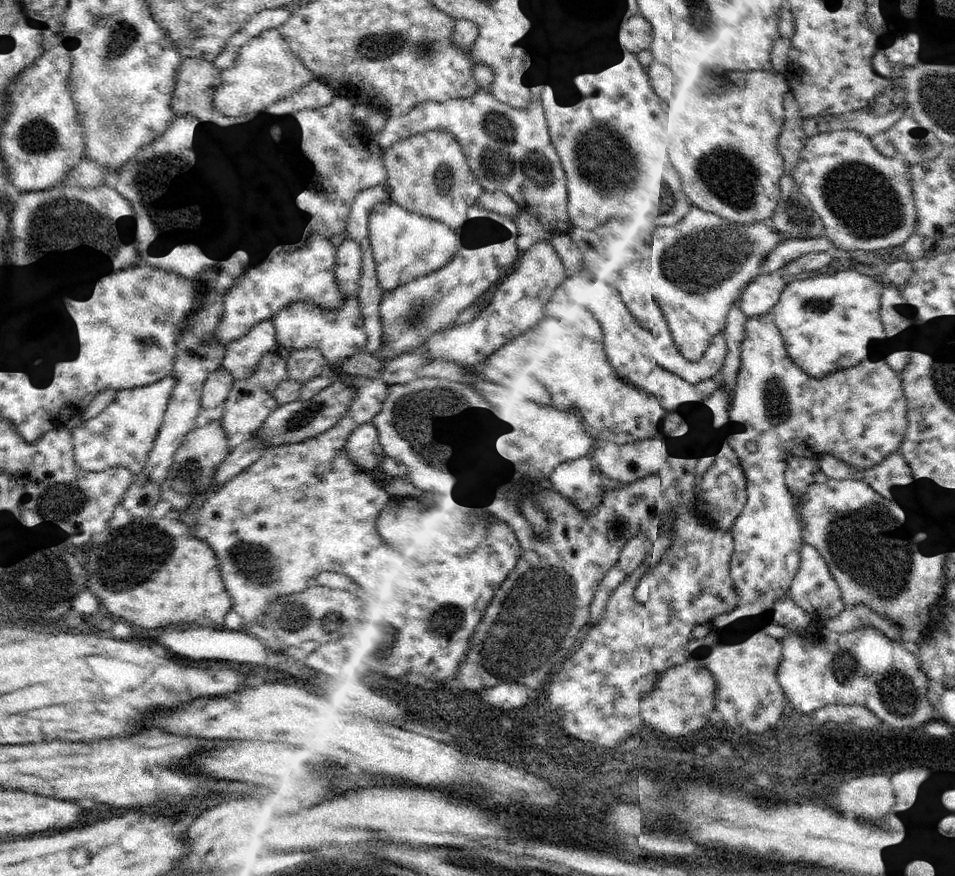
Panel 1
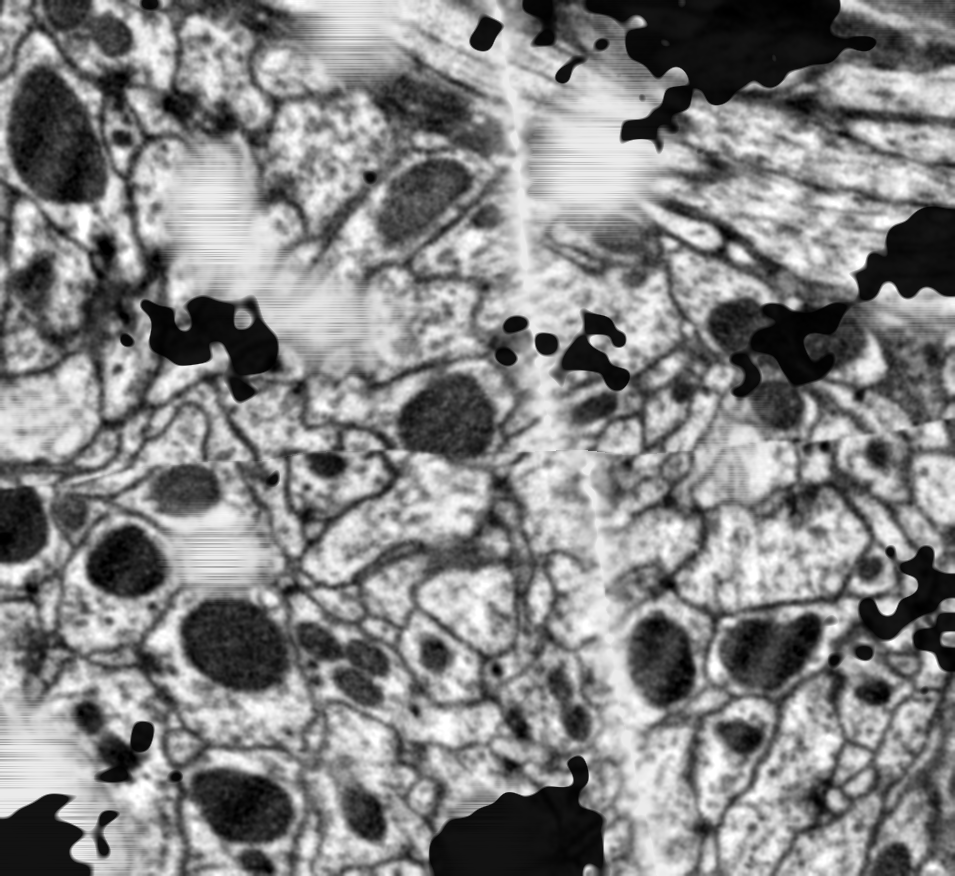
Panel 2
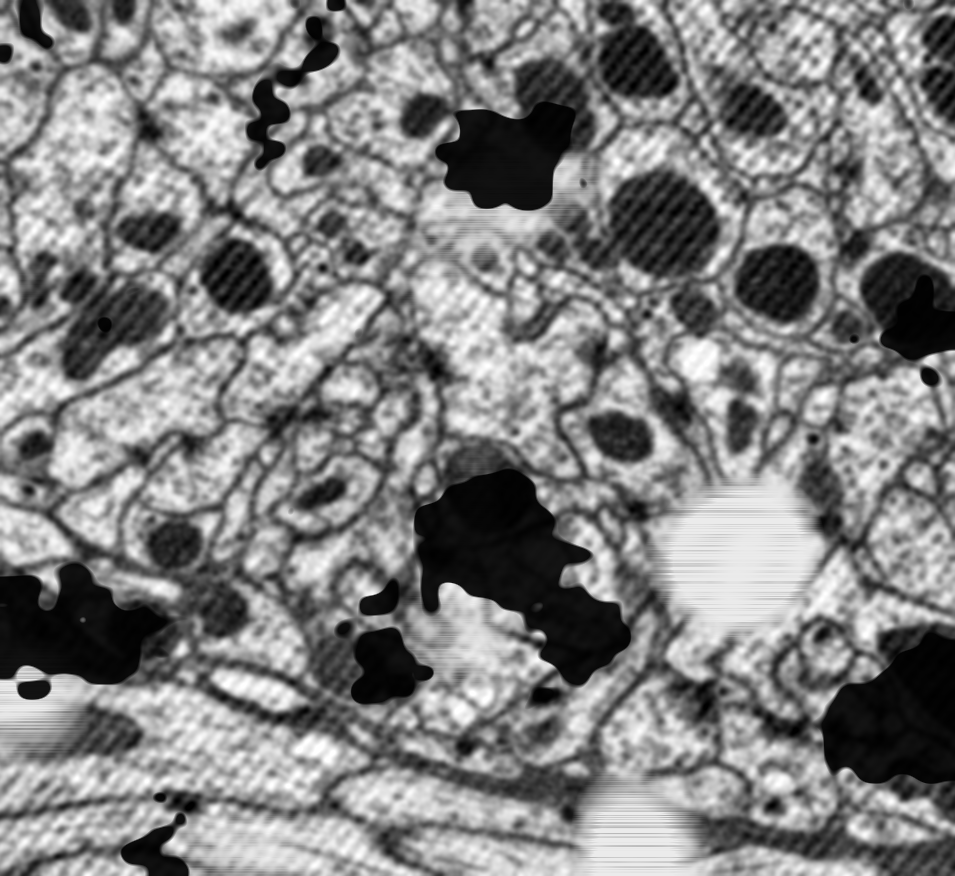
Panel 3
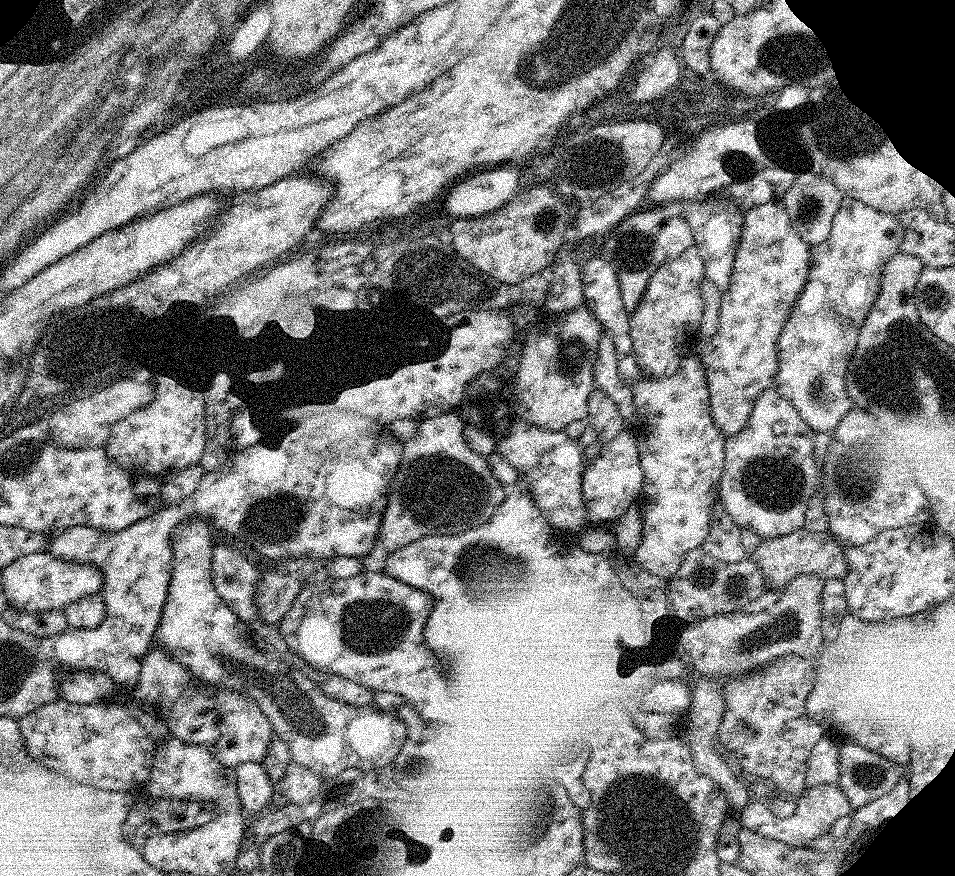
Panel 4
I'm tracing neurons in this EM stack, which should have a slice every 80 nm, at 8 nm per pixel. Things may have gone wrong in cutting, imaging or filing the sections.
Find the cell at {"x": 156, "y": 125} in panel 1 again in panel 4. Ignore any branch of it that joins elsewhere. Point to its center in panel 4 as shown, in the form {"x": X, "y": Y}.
{"x": 897, "y": 573}

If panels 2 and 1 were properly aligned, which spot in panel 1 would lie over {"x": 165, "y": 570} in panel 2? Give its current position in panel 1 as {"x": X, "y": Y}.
{"x": 692, "y": 172}

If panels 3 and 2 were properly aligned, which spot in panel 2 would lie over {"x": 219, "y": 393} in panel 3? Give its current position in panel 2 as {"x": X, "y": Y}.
{"x": 708, "y": 545}

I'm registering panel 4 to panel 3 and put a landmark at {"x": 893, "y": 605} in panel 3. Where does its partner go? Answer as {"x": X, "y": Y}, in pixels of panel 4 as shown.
{"x": 66, "y": 686}

